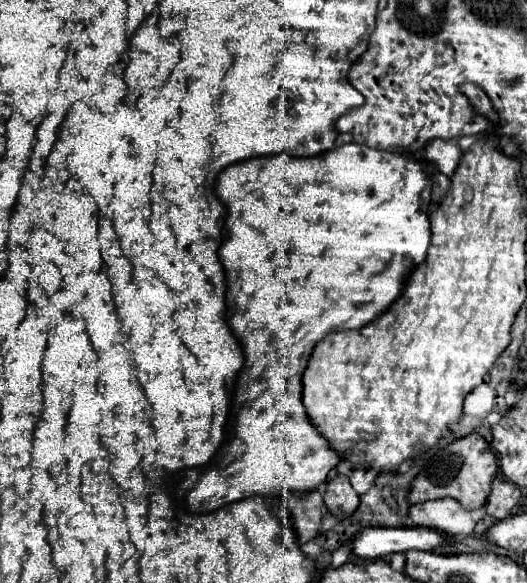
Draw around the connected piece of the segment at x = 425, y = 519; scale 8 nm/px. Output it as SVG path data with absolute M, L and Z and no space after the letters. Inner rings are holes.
M443 498L443 500L427 500L421 504L413 504L409 508L409 518L413 524L425 524L441 528L449 534L469 536L473 534L479 520L483 520L485 508L467 510L457 500Z

